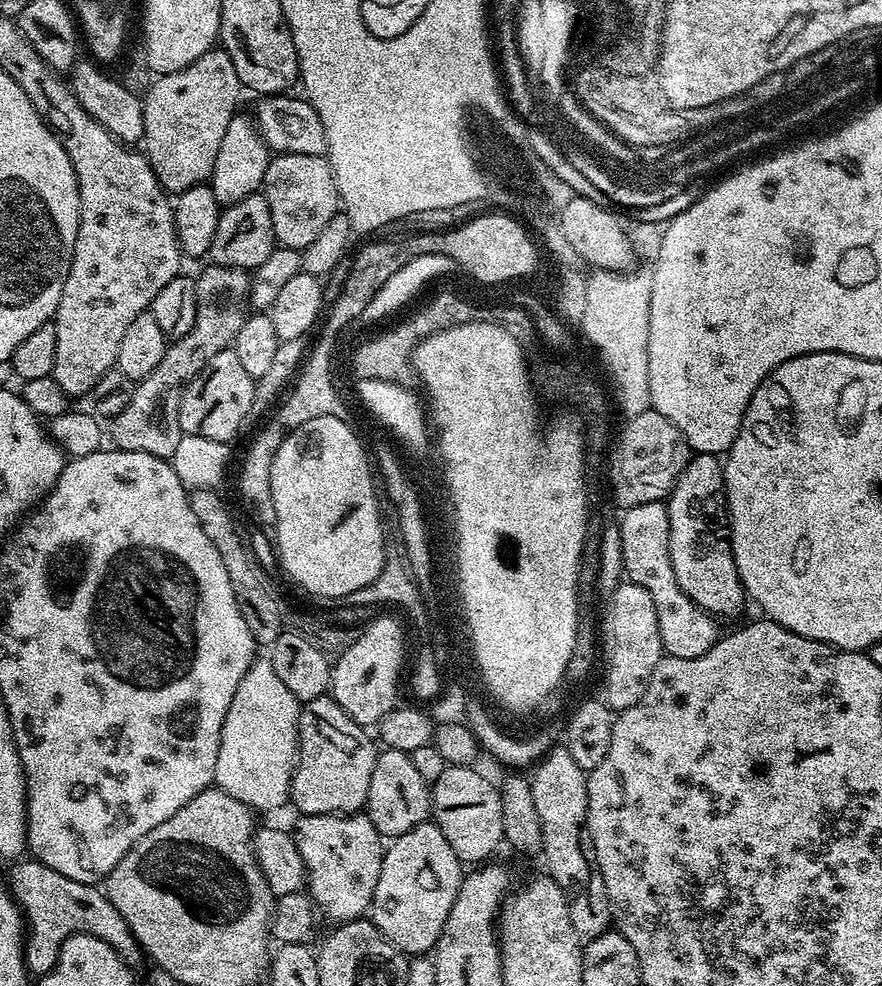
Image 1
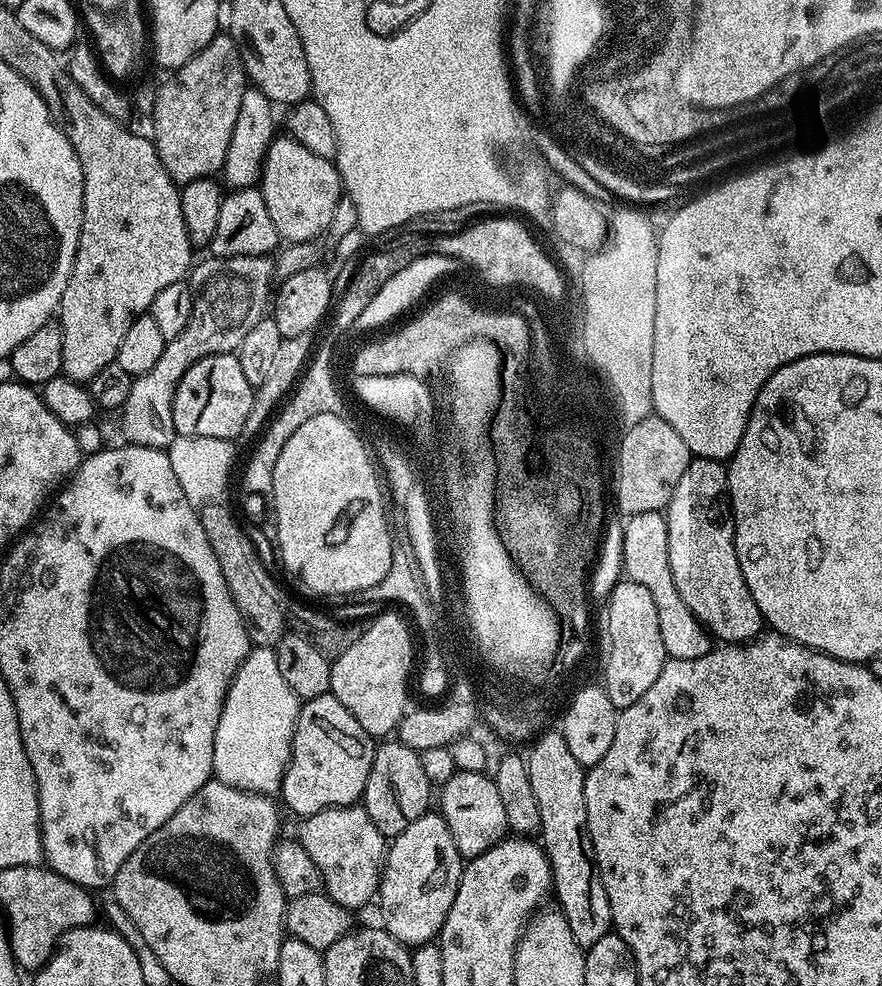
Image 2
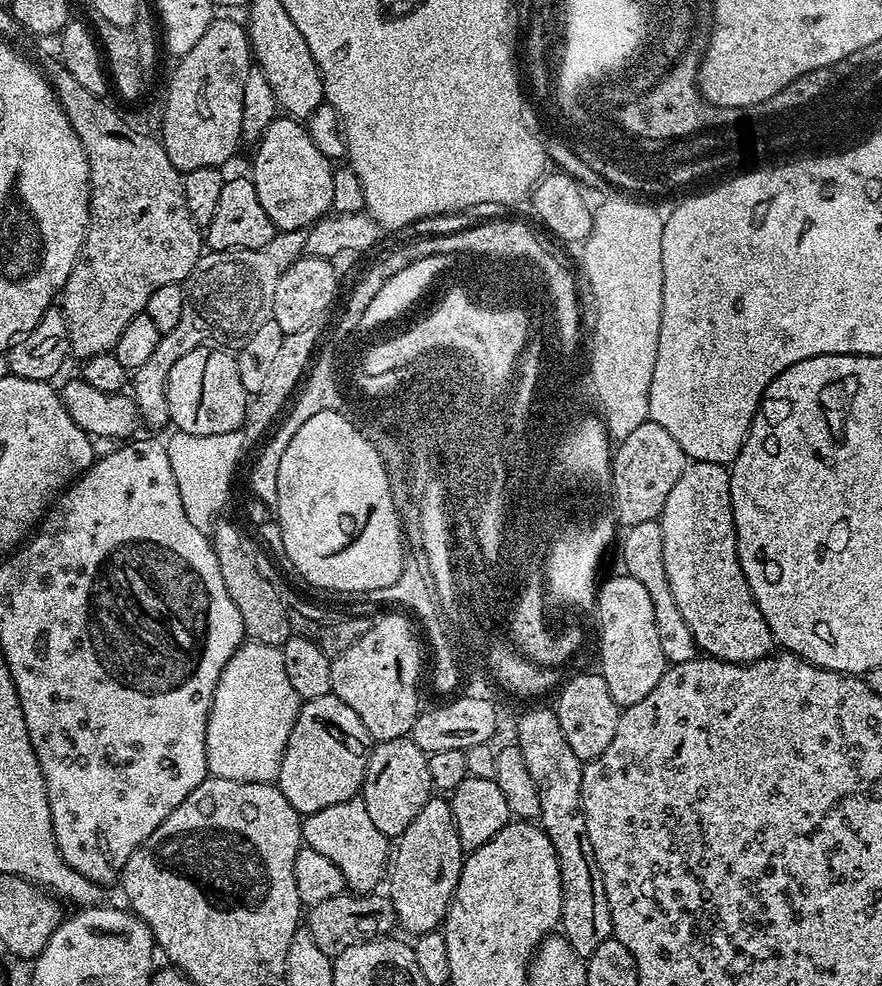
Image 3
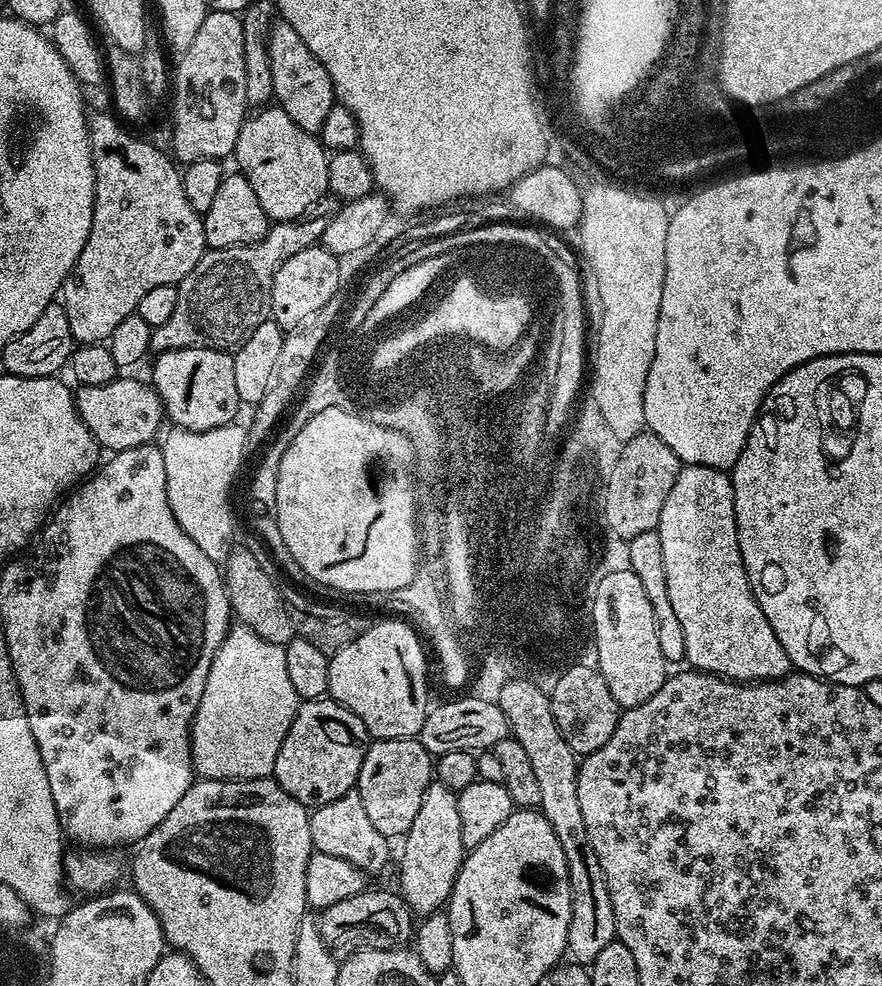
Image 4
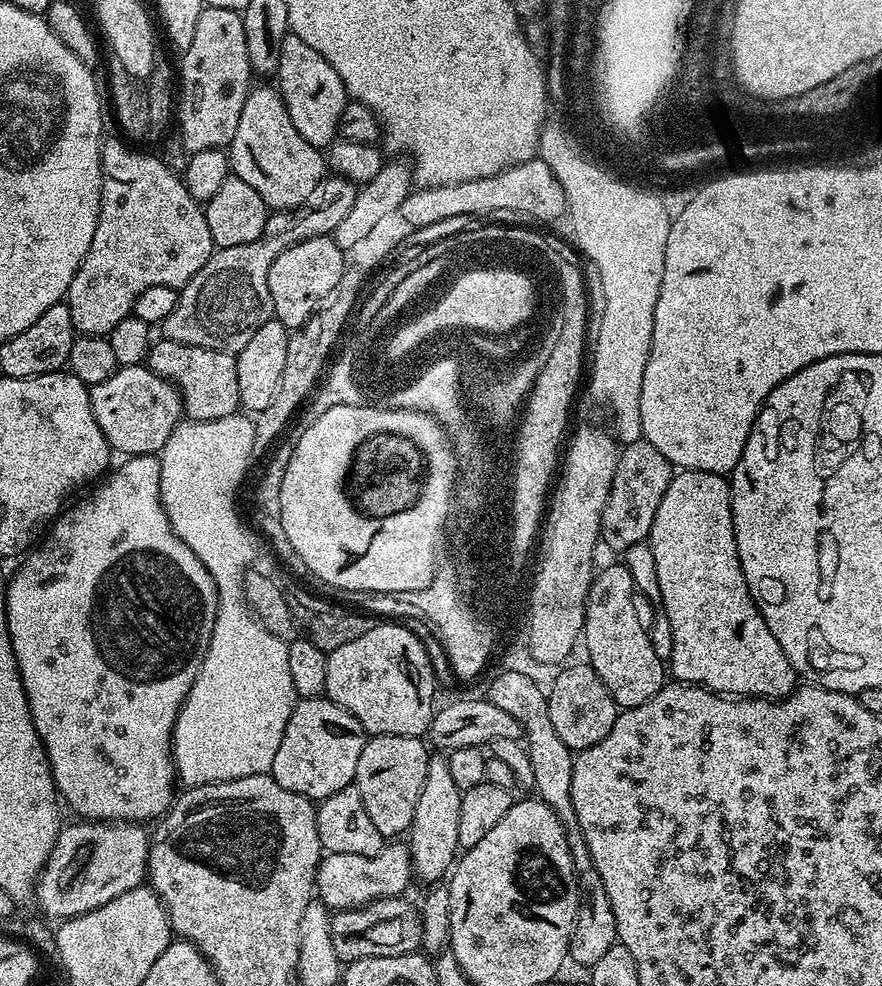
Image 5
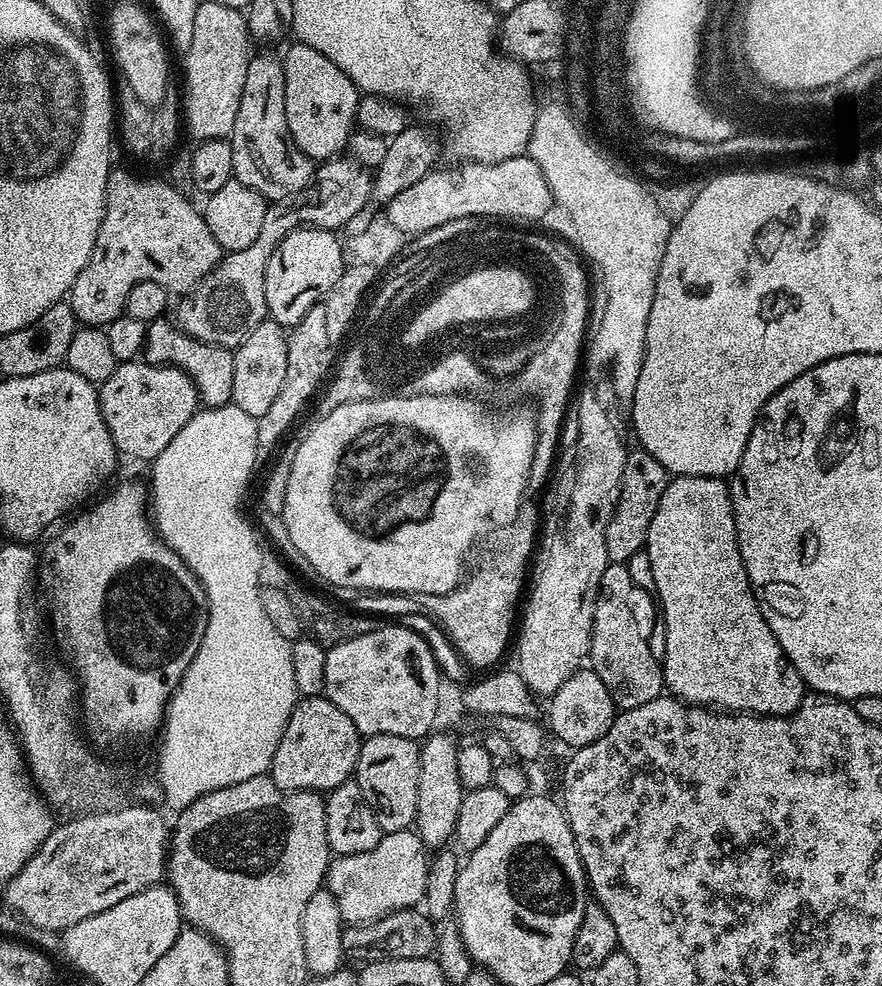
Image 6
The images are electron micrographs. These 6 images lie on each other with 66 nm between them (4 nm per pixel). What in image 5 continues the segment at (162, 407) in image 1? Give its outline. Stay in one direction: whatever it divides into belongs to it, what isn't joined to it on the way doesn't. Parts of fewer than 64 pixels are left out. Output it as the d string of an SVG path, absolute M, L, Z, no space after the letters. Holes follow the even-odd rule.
M344 182L336 197L325 208L308 210L276 210L269 215L266 226L254 242L242 242L242 246L216 248L212 257L179 289L174 310L163 322L162 336L186 346L219 348L221 352L237 353L250 342L258 326L273 319L270 298L270 266L274 258L290 246L303 240L332 236L338 222L350 214L358 191L355 183Z

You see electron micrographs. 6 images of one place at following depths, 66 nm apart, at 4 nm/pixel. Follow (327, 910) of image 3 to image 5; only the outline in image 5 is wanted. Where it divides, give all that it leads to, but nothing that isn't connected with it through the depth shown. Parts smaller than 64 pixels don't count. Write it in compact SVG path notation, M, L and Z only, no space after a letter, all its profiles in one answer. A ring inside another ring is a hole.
M391 896L375 900L361 908L342 908L332 917L334 950L342 962L351 962L371 956L405 956L417 951L422 942L422 918L419 907L408 898Z

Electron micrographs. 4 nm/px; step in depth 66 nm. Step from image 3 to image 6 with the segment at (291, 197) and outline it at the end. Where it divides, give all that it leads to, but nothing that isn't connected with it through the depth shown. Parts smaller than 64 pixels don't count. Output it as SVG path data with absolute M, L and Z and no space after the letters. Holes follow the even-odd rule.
M253 55L248 61L246 86L242 86L242 102L238 102L238 118L230 137L234 154L233 177L246 186L258 190L269 202L284 202L287 196L300 192L314 180L314 164L292 141L290 130L286 126L286 102L284 101L284 65L272 56Z

